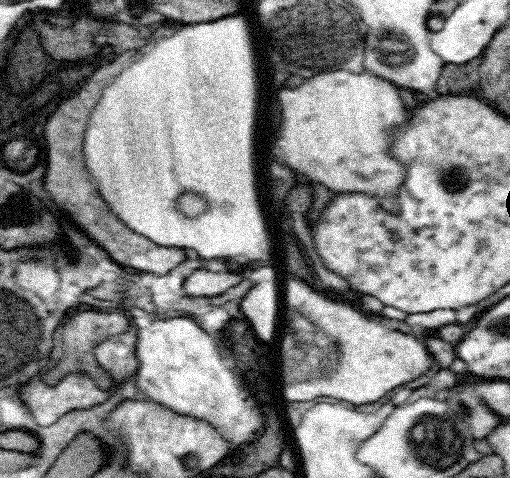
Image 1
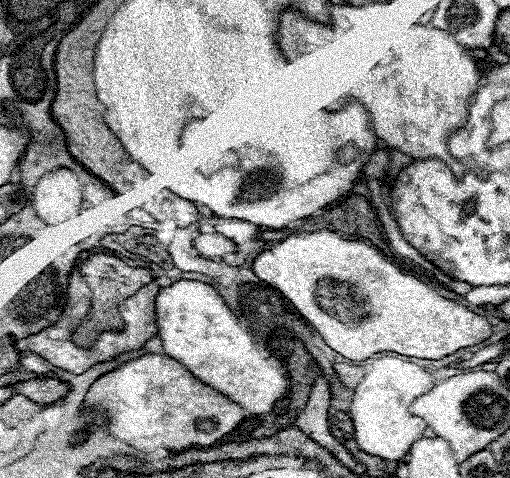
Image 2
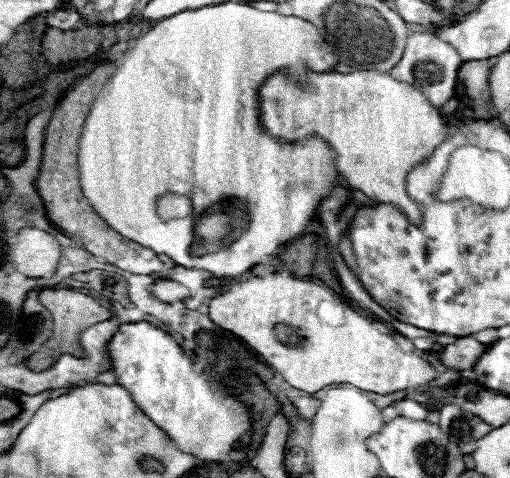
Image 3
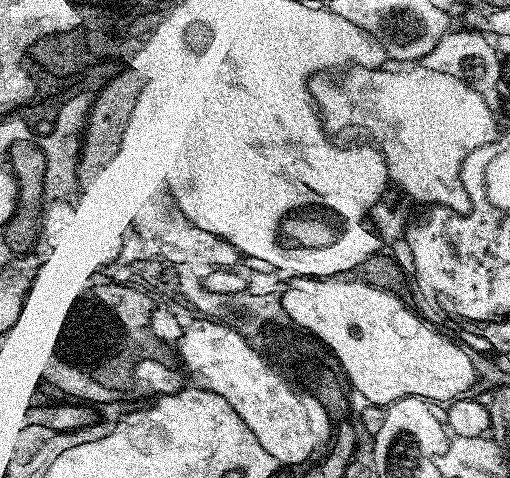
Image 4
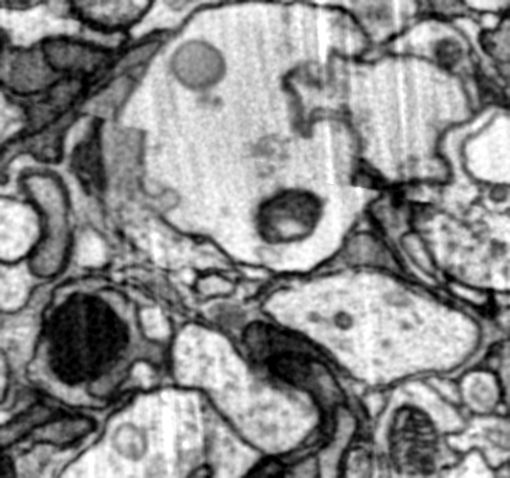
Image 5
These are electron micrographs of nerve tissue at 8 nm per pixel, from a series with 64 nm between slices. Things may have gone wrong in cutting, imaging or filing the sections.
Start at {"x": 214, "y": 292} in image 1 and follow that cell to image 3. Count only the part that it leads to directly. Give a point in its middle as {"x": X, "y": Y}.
{"x": 166, "y": 291}

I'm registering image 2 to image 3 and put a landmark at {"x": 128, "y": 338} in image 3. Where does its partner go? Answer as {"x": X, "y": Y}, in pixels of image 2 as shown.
{"x": 169, "y": 302}

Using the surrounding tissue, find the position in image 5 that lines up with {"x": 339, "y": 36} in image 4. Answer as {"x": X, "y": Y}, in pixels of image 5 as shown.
{"x": 317, "y": 24}

